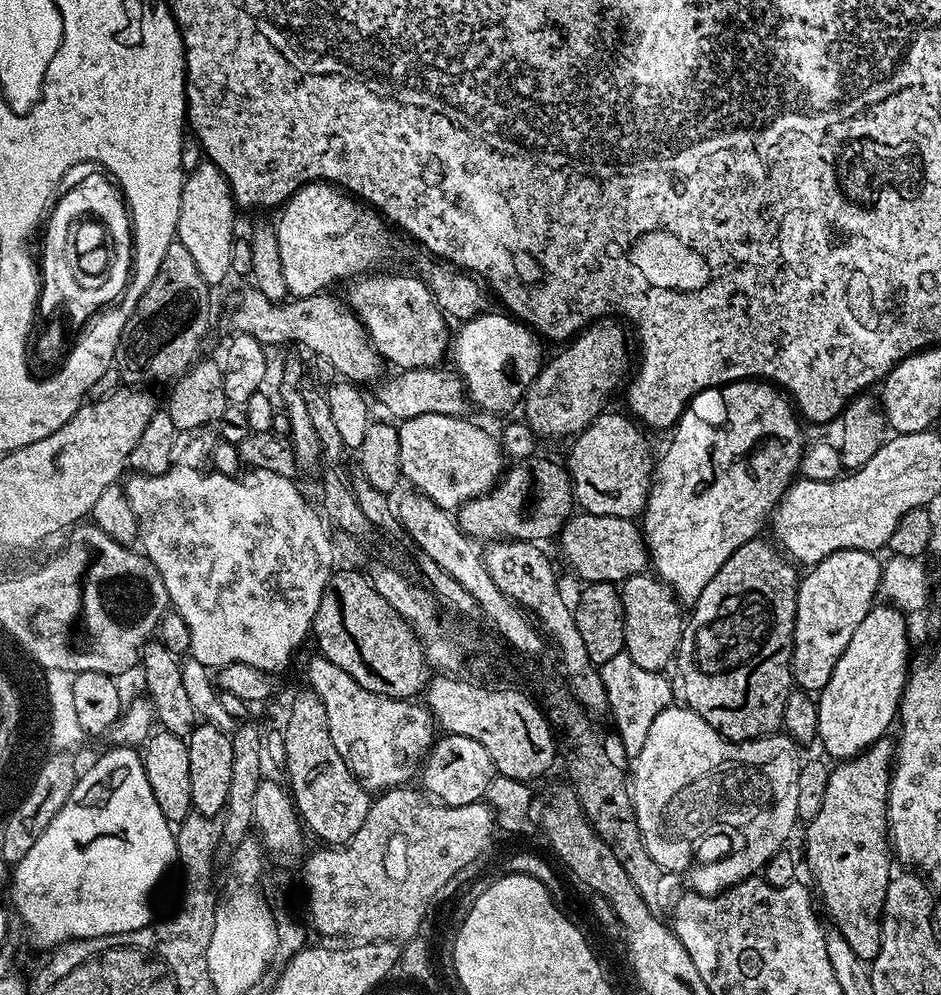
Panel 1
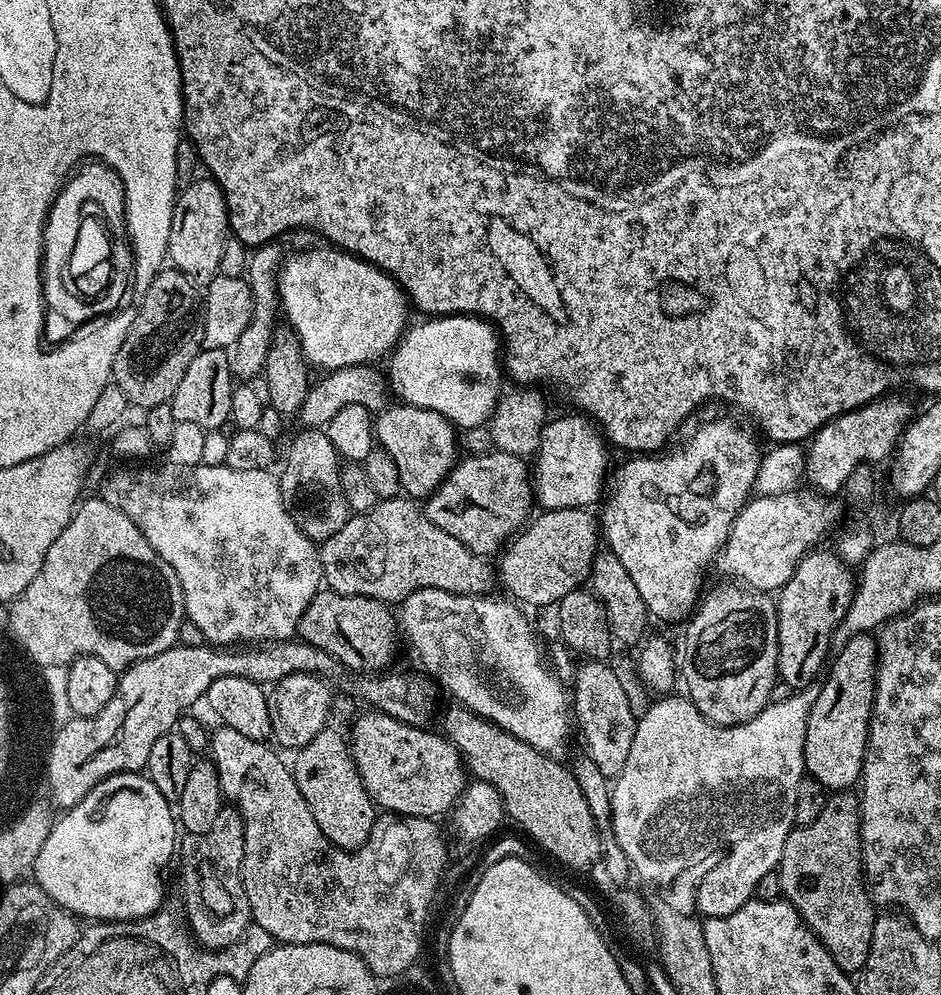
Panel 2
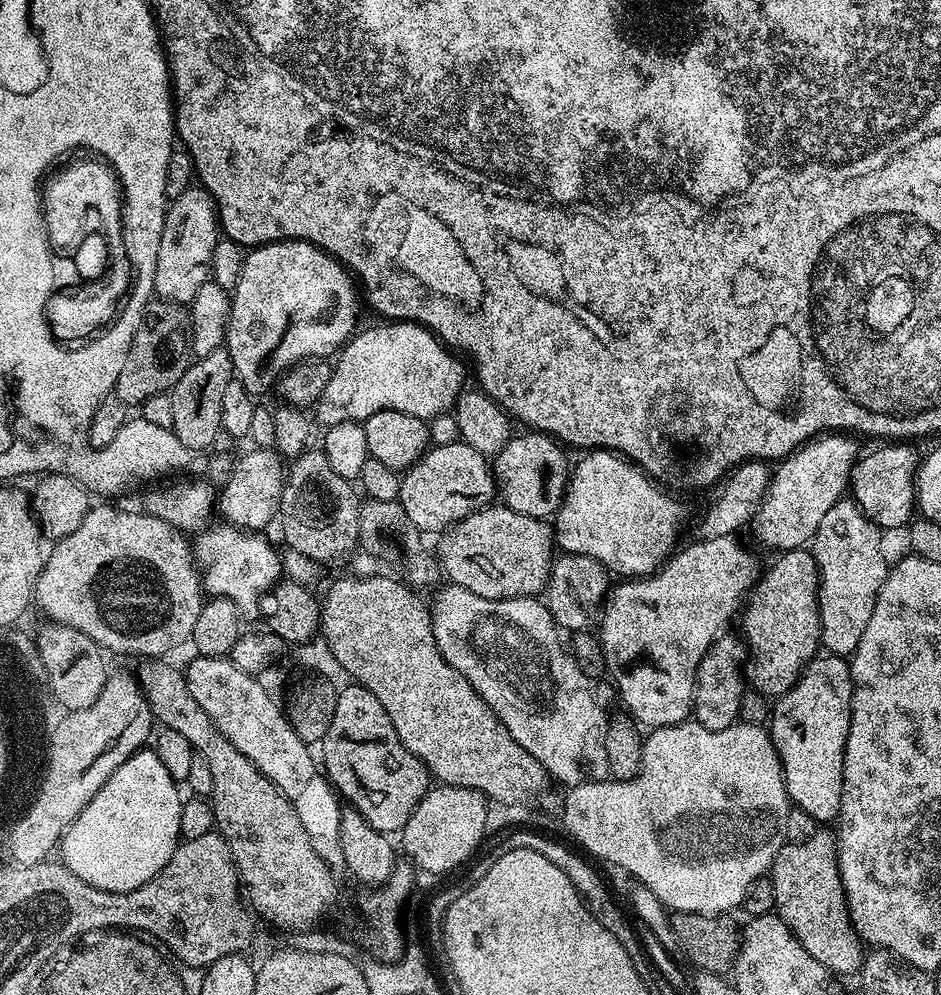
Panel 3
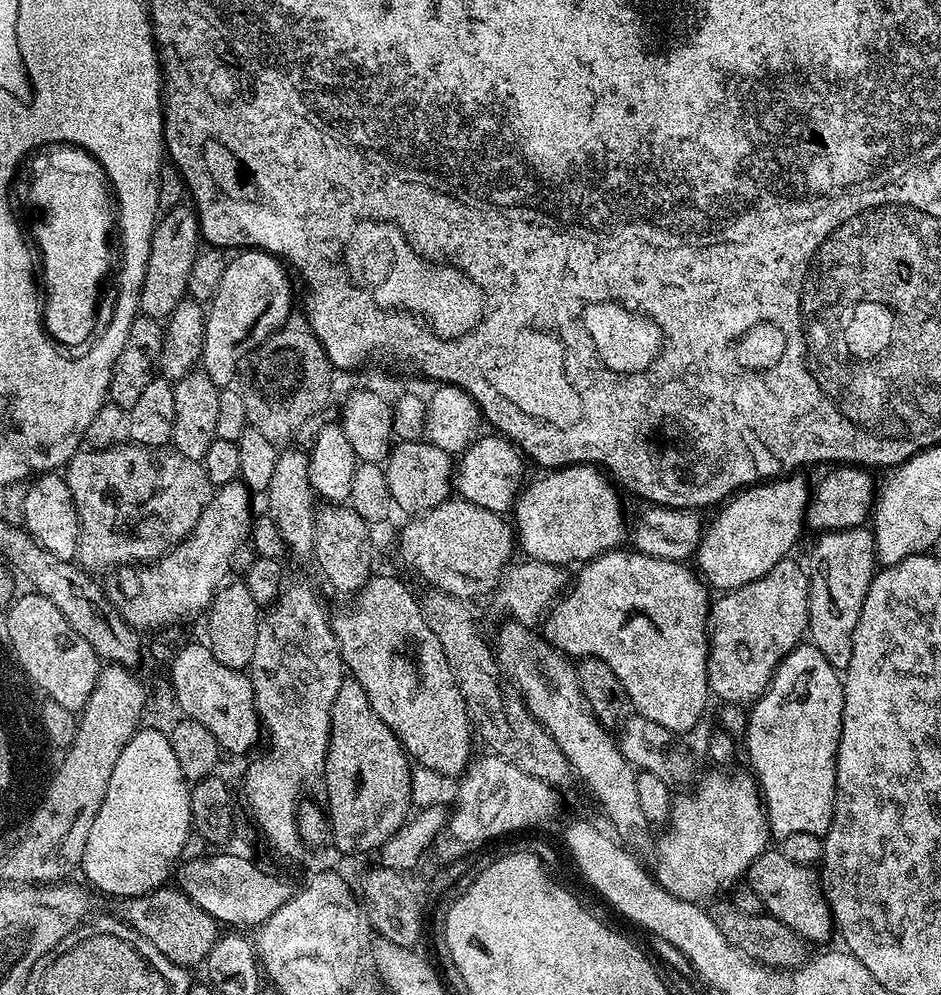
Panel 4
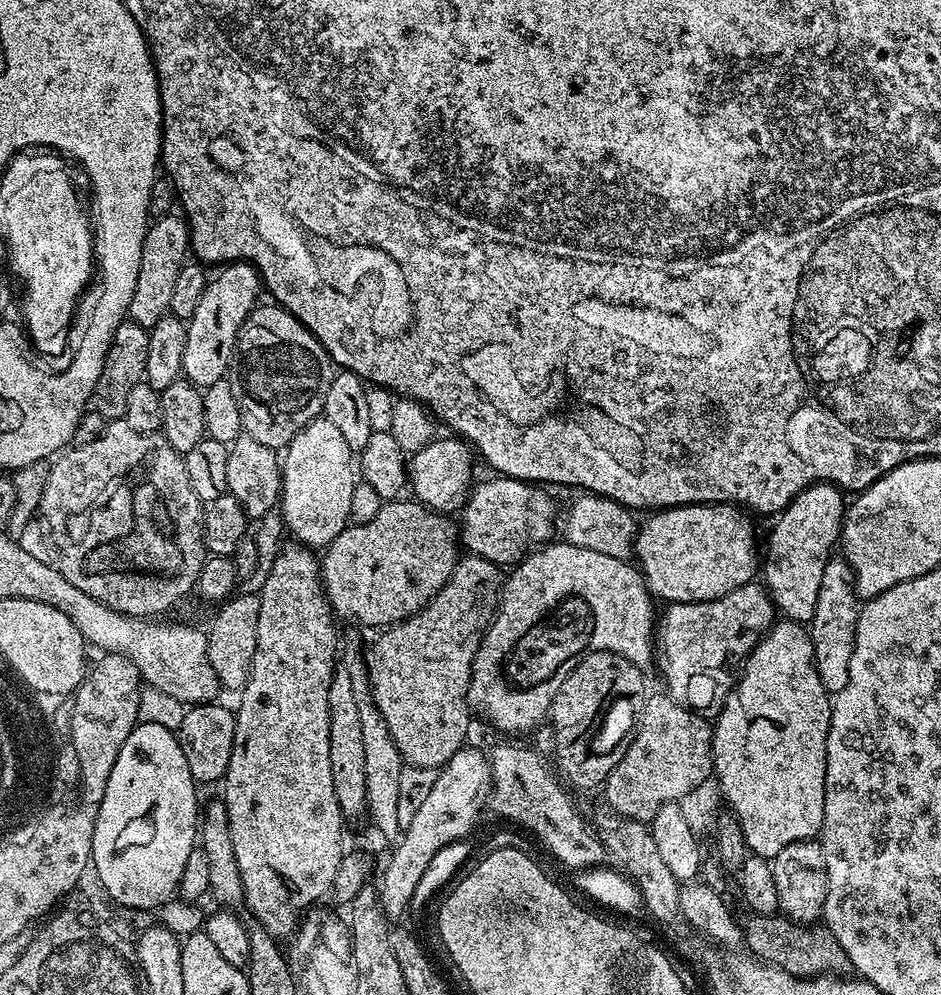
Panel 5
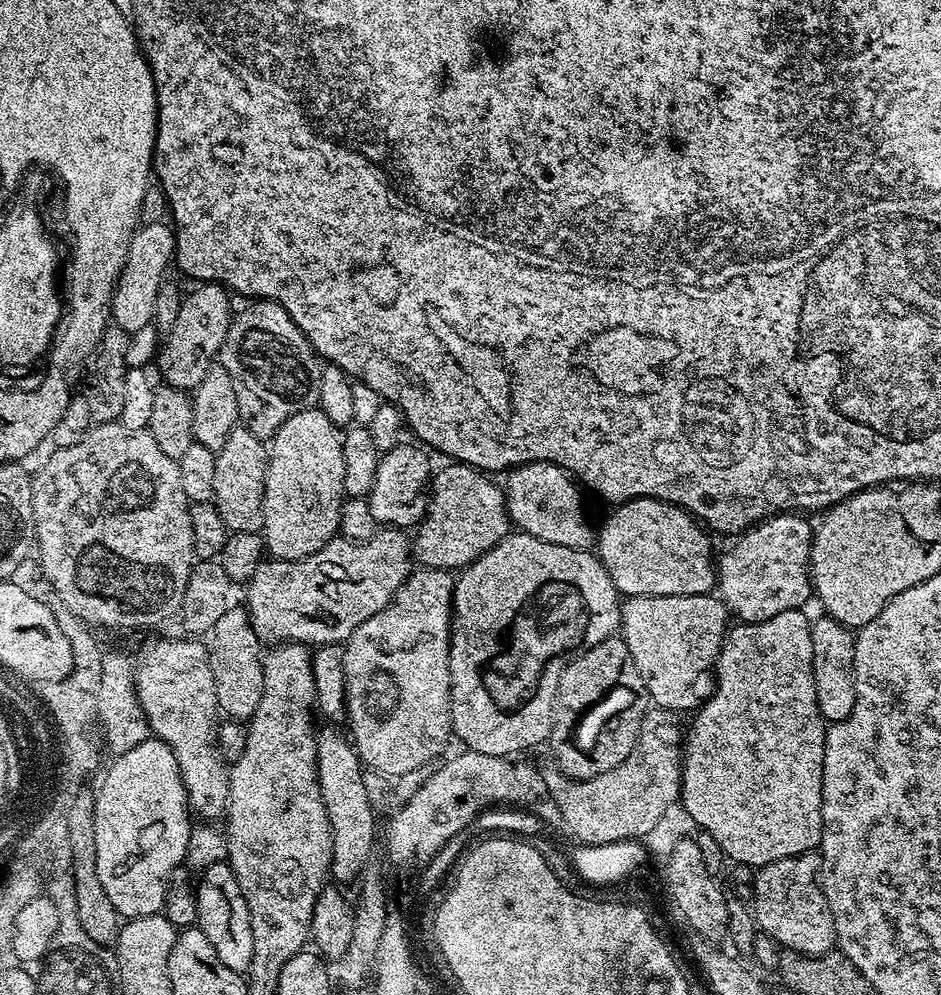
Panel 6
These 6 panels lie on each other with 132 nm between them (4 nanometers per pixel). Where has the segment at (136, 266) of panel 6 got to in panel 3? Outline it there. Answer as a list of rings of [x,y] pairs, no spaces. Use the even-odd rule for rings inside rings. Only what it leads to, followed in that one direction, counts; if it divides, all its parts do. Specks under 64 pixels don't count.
[[[193,186],[178,199],[171,201],[164,213],[162,242],[158,245],[158,267],[154,270],[154,292],[159,299],[174,300],[188,306],[199,287],[212,276],[215,246],[222,239],[216,214],[216,203],[202,186]]]

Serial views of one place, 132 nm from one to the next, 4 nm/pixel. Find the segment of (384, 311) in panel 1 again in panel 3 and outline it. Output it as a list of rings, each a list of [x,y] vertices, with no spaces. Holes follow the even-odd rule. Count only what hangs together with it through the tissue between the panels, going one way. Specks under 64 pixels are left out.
[[[277,240],[275,244],[253,247],[245,255],[241,276],[230,295],[226,351],[235,379],[240,380],[254,398],[260,398],[294,365],[309,358],[328,358],[339,353],[357,331],[360,304],[362,308],[362,296],[352,273],[328,252],[306,240]]]

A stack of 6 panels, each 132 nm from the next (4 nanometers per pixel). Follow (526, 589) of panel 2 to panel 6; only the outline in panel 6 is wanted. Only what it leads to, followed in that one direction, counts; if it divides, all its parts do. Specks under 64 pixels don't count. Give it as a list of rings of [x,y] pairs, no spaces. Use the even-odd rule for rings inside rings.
[[[391,526],[381,527],[368,540],[355,541],[334,538],[314,554],[301,560],[265,559],[259,563],[246,581],[248,604],[246,611],[257,639],[268,646],[285,642],[305,646],[344,644],[378,610],[382,610],[396,597],[396,592],[408,577],[408,556],[413,555],[407,531]]]

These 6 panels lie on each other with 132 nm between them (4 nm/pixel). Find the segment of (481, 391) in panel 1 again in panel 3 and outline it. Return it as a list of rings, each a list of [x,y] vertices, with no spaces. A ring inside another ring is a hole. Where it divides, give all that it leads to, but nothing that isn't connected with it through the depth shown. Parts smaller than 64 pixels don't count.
[[[406,320],[376,323],[380,324],[374,325],[373,328],[361,327],[335,357],[330,382],[326,382],[326,390],[314,405],[314,420],[317,425],[327,426],[347,420],[363,422],[383,408],[398,410],[402,414],[410,414],[425,422],[432,422],[435,416],[440,416],[443,412],[451,413],[455,409],[456,400],[466,388],[465,361],[421,324]]]

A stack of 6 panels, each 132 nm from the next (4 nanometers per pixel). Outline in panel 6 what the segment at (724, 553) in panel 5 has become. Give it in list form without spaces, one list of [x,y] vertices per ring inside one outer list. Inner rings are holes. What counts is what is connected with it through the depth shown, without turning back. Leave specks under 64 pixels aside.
[[[639,496],[637,500],[623,501],[608,517],[604,520],[604,525],[599,525],[598,531],[594,536],[594,552],[600,557],[602,566],[606,570],[606,574],[614,582],[617,593],[621,597],[629,596],[706,596],[716,588],[716,564],[714,556],[712,560],[712,544],[708,541],[709,533],[705,531],[699,520],[691,516],[689,512],[682,508],[677,508],[674,504],[667,504],[665,500],[651,500],[649,496]]]

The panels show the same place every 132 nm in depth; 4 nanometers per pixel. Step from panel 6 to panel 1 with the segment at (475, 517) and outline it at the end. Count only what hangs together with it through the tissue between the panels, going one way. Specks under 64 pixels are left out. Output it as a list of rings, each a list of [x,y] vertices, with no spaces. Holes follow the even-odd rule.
[[[755,378],[702,390],[680,415],[668,449],[661,456],[659,453],[654,464],[652,489],[642,513],[642,531],[651,571],[676,593],[681,605],[696,604],[706,582],[722,570],[726,558],[738,546],[757,539],[763,528],[765,531],[773,510],[800,470],[806,447],[800,424],[801,417],[791,399],[775,384]]]

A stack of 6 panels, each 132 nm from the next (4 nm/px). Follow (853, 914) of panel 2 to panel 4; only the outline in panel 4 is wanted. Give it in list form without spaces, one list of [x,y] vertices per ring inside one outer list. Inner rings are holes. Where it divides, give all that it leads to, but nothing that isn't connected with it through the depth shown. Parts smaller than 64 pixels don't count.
[[[768,848],[748,868],[746,882],[758,894],[763,909],[786,924],[805,943],[820,944],[833,936],[832,911],[813,867],[791,862],[778,848]]]

